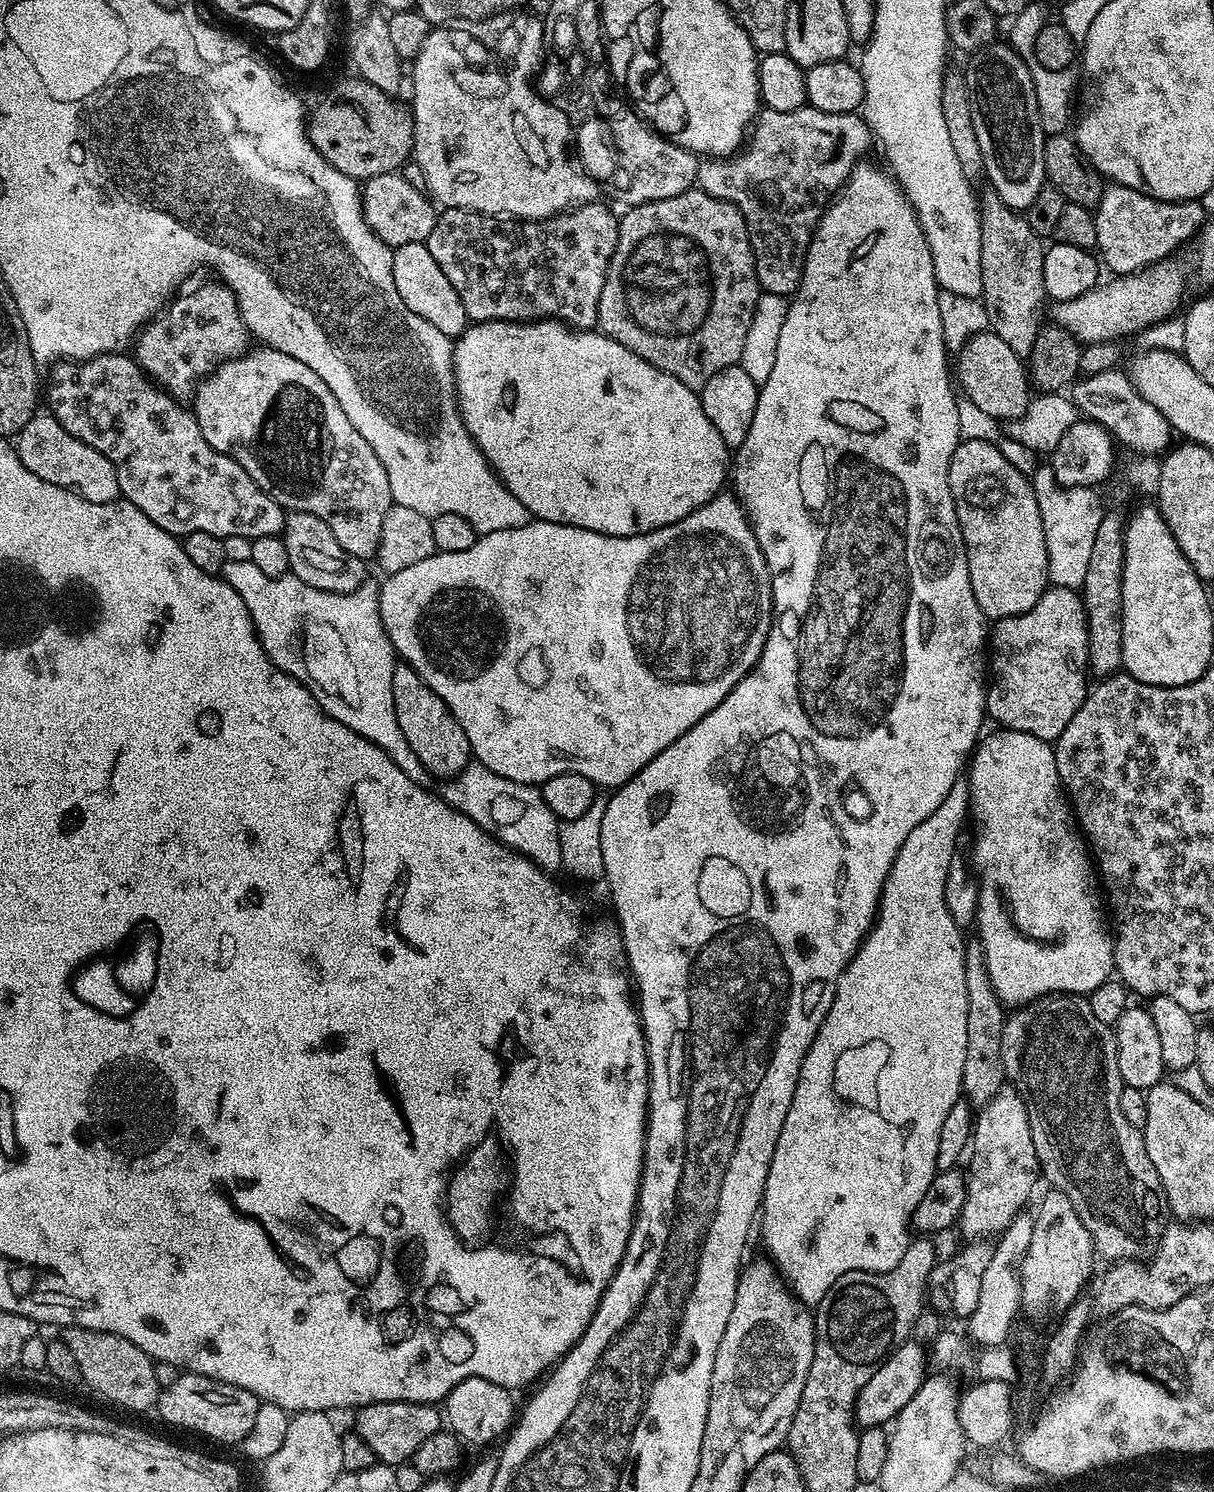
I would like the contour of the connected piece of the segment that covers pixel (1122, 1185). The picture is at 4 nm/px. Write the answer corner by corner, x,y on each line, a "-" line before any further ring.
1076,994
1041,996
1013,1012
1005,1019
1002,1030
1002,1066
1007,1083
1015,1088
1028,1111
1043,1179
1045,1176
1055,1191
1070,1198
1082,1226
1090,1230
1097,1257
1105,1256
1108,1262
1140,1262
1151,1257
1166,1227
1164,1187
1150,1154
1146,1154
1143,1131
1130,1126
1118,1106
1118,1094
1125,1086
1118,1074
1113,1029
1098,1022
1087,999

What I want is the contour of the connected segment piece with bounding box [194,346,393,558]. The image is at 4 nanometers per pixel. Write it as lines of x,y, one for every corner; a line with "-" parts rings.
256,347
242,356
225,360
217,366
211,376
204,377
196,385
194,415
202,430
202,438
206,438
206,442
210,446
214,446
214,450
234,458
234,462
238,462
238,466
242,466
242,470
246,470
246,474
250,474
250,478
254,478
254,482
258,482
258,486
263,492
277,500
281,508
293,512
314,514
314,518
322,518
322,522
326,522
326,526
330,526
330,530
334,530
334,538
338,538
338,542
346,549
349,556
353,558
375,557
382,534
382,518
386,518
389,508
393,505
390,478
386,478
386,466
382,466
382,462
378,462
378,454
374,454
374,450
370,450
370,442
366,442
366,438
362,438
362,434
358,434
358,430
354,430
350,418
346,418
346,410
342,410
342,406
338,406
338,398
334,398
334,394
330,394
330,386
326,386
326,382
322,382
322,378
318,378
318,374
314,374
314,370
310,370
310,366
306,366
306,362
298,362
298,358
294,358
290,354
282,354
282,350
277,348

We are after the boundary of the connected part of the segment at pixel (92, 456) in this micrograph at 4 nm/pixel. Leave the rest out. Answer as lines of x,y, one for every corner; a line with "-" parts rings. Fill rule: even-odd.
37,414
22,426
22,430
16,433
14,437
14,447
22,466
30,470
30,474
38,474
46,482
54,482
54,486
62,486
82,498
86,498
91,504
110,504
120,496
120,487
118,486
118,474
114,474
114,466
94,446
86,446
74,434
66,431
57,420
50,414

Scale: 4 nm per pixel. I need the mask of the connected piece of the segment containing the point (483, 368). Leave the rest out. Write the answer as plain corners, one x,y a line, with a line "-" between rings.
482,320
464,329
452,346
452,373
460,417
472,441
480,447
497,478
526,506
529,517
578,526
607,536
637,536
662,526
670,526
710,502
721,491
724,475
730,472
730,449
722,442
722,434
714,430
699,395
687,388
674,374
666,374
658,366
646,362
638,354
626,350
599,330
573,330
559,320

